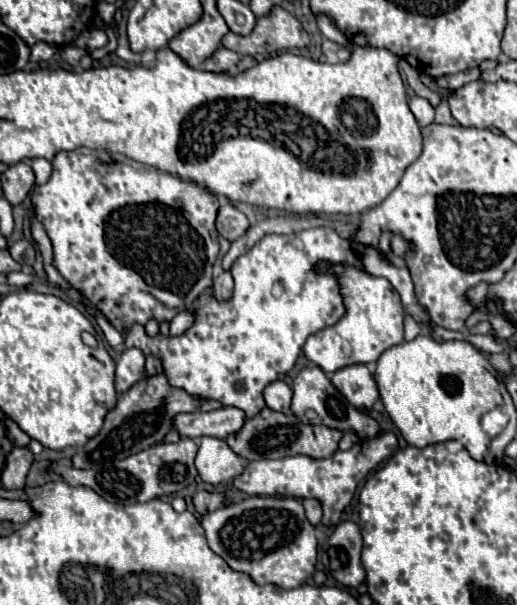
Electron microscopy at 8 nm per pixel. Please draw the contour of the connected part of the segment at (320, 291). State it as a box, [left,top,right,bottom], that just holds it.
[123,228,433,420]

